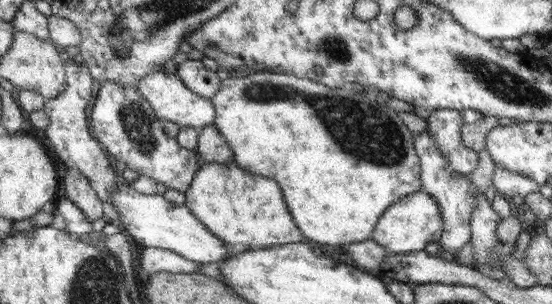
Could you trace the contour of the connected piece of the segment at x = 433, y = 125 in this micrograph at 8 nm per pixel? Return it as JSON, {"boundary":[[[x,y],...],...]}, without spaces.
{"boundary":[[[450,108],[431,110],[425,120],[427,129],[434,138],[440,152],[447,157],[447,161],[456,173],[470,177],[478,166],[476,151],[466,147],[460,137],[460,127],[464,124],[462,113]]]}

